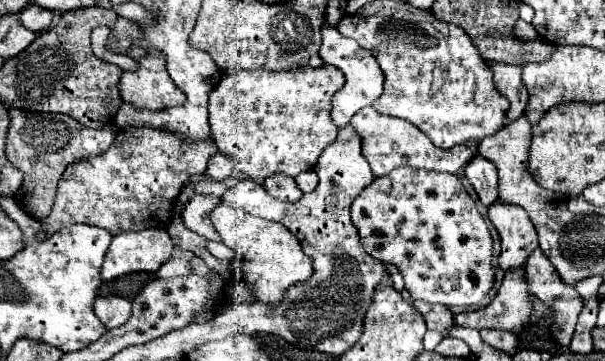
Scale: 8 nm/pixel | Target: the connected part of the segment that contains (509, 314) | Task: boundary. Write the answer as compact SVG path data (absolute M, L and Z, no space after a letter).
M524 271L508 273L490 305L478 311L462 311L454 315L454 323L472 329L506 329L518 333L532 311L532 297L526 289Z

